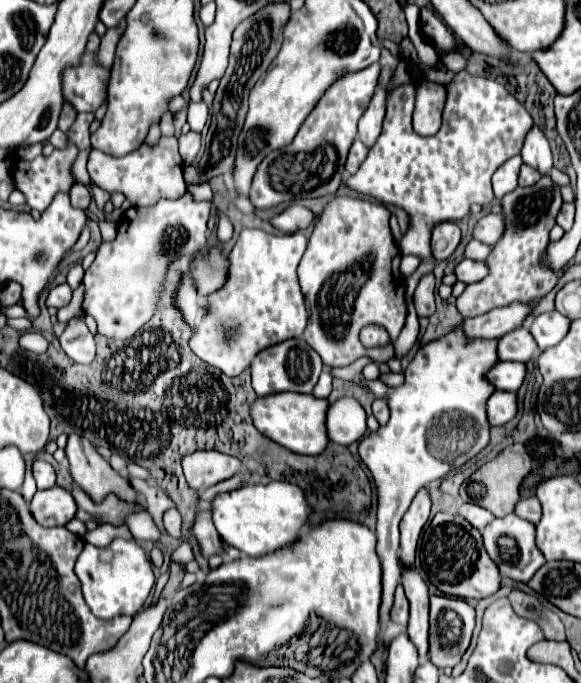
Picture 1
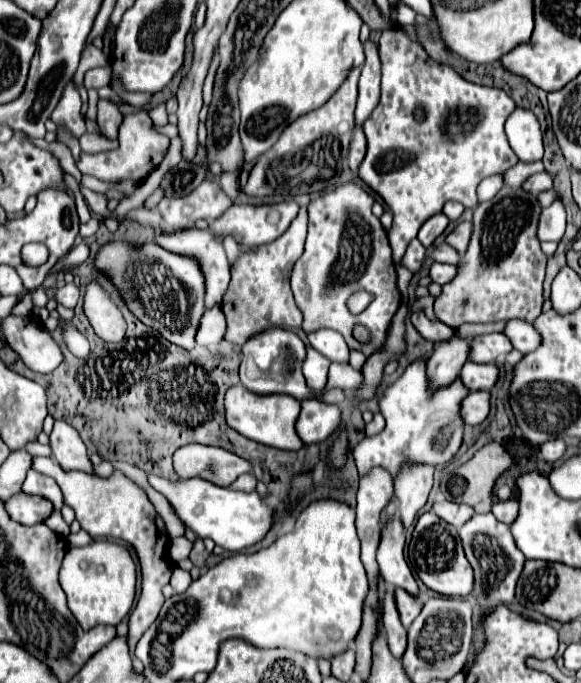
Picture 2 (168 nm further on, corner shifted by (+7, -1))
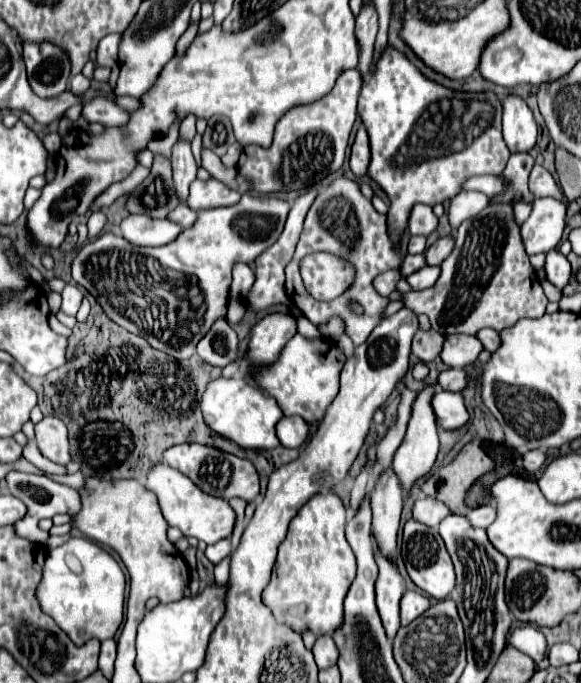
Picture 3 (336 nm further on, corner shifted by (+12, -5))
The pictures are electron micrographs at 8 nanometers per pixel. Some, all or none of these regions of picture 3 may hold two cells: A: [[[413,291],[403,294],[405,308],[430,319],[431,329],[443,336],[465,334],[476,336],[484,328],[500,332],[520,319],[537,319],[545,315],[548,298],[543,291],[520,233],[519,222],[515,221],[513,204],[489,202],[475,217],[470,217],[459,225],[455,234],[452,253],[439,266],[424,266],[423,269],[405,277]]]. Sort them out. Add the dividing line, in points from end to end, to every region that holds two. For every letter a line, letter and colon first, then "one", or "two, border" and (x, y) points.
A: two, border (439, 265), (440, 273), (435, 283), (430, 287), (413, 291)

